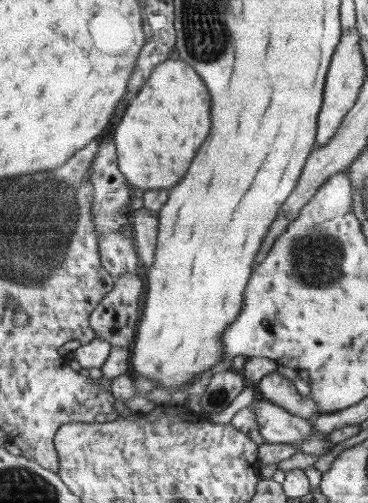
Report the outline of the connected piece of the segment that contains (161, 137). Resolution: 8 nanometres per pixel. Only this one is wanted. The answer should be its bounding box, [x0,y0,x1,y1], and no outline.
[114,59,212,190]

